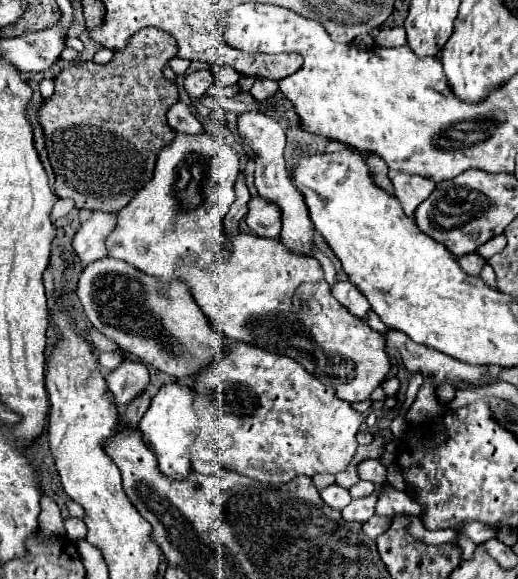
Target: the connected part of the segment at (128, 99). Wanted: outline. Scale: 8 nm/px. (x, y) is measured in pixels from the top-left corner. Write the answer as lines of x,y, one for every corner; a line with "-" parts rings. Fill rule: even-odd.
146,27
134,33
126,49
114,53
112,63
98,65
94,61
74,61
56,75
54,95
38,109
46,151
56,175
56,197
72,199
78,209
116,213
126,207
130,199
152,179
158,153
162,147
170,145
176,135
166,123
166,111
178,103
178,89
162,77
162,67
174,59
176,53
176,41
168,33
156,27

